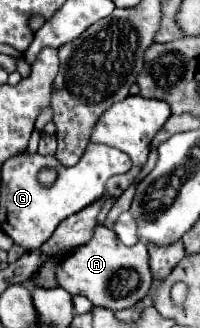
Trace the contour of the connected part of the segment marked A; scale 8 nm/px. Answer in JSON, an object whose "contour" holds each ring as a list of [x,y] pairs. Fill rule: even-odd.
{"contour":[[[98,225],[94,229],[94,237],[86,245],[76,247],[70,255],[66,255],[60,261],[60,269],[56,269],[56,279],[60,287],[66,289],[70,295],[84,295],[96,307],[106,307],[110,311],[128,309],[148,293],[148,287],[152,283],[152,271],[148,265],[148,249],[144,243],[126,247],[124,243],[120,243],[120,239],[110,227]],[[122,275],[136,275],[138,285],[126,287],[122,281],[124,279]],[[118,279],[120,279],[120,285],[118,285]]]}

